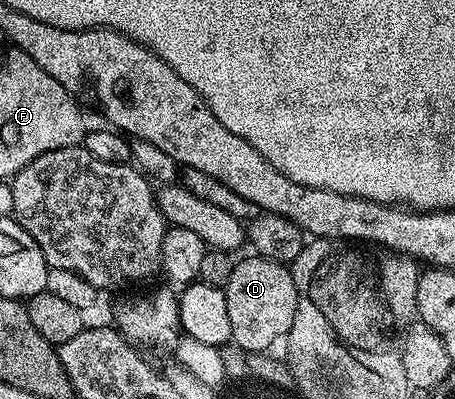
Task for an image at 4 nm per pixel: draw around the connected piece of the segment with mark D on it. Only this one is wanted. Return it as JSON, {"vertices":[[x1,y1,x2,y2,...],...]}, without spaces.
{"vertices":[[260,256,245,258,234,265,223,287,227,300,227,316,231,319,231,342,251,353,272,351,277,341,284,339,293,326,297,311,297,289,293,271,284,262]]}

